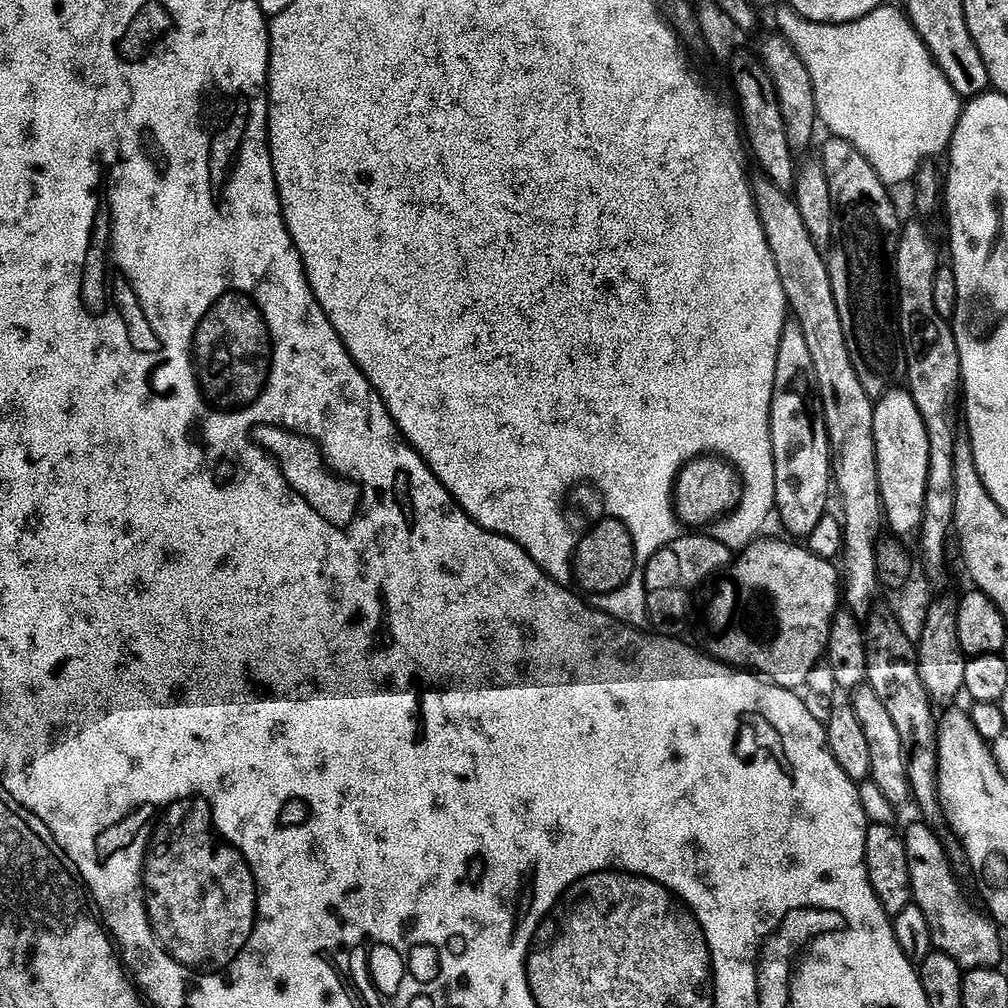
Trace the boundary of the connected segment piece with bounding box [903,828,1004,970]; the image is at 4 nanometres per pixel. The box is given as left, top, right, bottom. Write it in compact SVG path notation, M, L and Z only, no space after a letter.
M918 829L905 831L903 838L906 858L910 862L912 899L920 907L922 914L926 914L933 949L937 952L945 952L947 956L954 958L954 962L958 962L961 970L999 969L1000 959L1004 956L1004 948L1000 945L1001 929L983 911L975 912L968 905L968 900L960 893L960 884L954 877L940 876L944 868L936 864L935 858L928 853L928 840L920 836Z

